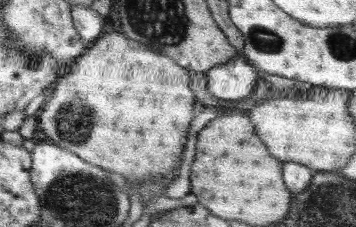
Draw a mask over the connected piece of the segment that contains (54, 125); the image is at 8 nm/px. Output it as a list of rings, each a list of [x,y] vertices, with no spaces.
[[[113,31],[105,33],[94,44],[88,46],[87,51],[75,60],[68,73],[56,81],[49,90],[48,97],[40,109],[41,113],[38,119],[40,137],[49,138],[50,142],[56,143],[62,149],[74,151],[84,161],[88,161],[92,165],[98,165],[102,169],[120,173],[126,179],[138,179],[138,183],[142,183],[142,181],[160,181],[160,179],[172,181],[172,179],[178,177],[180,155],[182,155],[182,149],[186,145],[186,137],[188,137],[188,131],[190,131],[190,123],[195,118],[193,109],[196,97],[188,85],[188,72],[187,69],[177,65],[172,59],[166,58],[164,55],[159,55],[157,52],[151,51],[148,47],[138,45],[136,41],[128,39],[126,35],[120,32]]]

